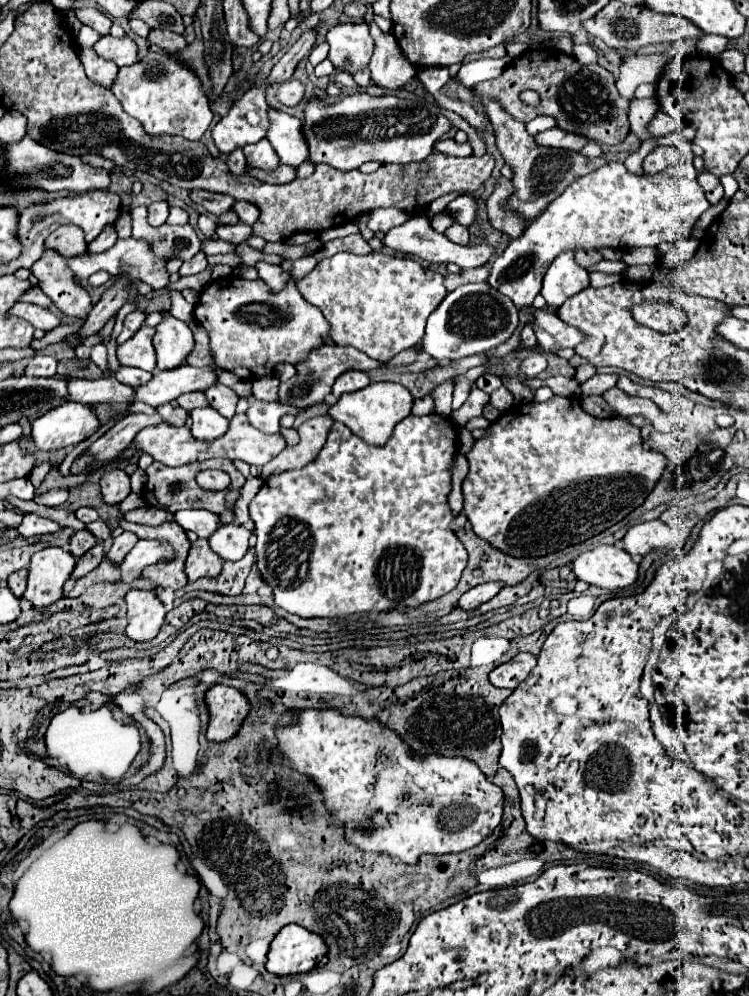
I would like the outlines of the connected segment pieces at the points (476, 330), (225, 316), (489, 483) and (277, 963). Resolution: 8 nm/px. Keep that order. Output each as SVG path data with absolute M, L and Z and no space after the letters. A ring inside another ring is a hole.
M488 282L462 284L440 302L428 322L430 330L422 338L422 350L430 352L438 360L456 360L488 352L506 342L518 328L518 310L508 296L488 286Z
M230 276L214 280L200 292L194 314L208 330L214 364L236 374L240 380L268 376L276 364L306 362L312 350L322 348L330 340L328 320L316 306L302 298L294 278L290 278L280 292L268 290L262 278L244 280Z
M552 396L546 402L514 404L486 428L486 436L472 444L466 458L470 472L462 482L462 494L464 514L472 530L510 556L532 558L584 542L624 520L644 504L668 464L664 454L644 446L640 428L628 418L592 416L582 408L580 398L564 396Z
M288 924L270 944L266 970L274 976L310 972L322 964L322 956L326 956L326 944L320 936L298 924Z

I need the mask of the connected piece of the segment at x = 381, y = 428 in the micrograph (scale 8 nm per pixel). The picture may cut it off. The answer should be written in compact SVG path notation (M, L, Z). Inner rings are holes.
M370 382L368 388L342 394L338 398L338 402L328 406L328 416L334 422L346 424L352 430L352 434L362 438L366 444L382 446L388 440L388 436L392 434L394 426L410 414L412 400L414 398L410 396L410 392L402 384L396 384L396 382Z

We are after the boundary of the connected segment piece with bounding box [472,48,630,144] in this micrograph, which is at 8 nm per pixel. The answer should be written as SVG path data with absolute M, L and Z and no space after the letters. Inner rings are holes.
M556 48L528 50L520 58L512 60L512 64L506 66L506 70L498 78L476 84L472 88L472 94L480 108L484 108L482 104L484 94L492 94L492 98L496 98L496 102L500 102L504 110L508 110L508 114L512 114L512 118L520 122L530 122L536 116L550 114L556 118L556 124L562 130L576 132L580 136L586 136L590 140L598 140L604 144L622 142L630 130L630 124L626 118L628 100L618 96L614 86L614 76L608 70L604 70L600 64L584 66L584 74L578 74L578 72L582 72L582 66L578 64L578 60ZM522 90L536 90L540 94L540 104L538 106L522 104L522 100L518 98Z

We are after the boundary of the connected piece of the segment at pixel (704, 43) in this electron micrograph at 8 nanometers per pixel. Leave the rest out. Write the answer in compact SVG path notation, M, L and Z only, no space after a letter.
M708 34L706 38L702 38L698 42L698 54L702 56L718 56L726 50L726 38L724 36L714 36L714 34Z

